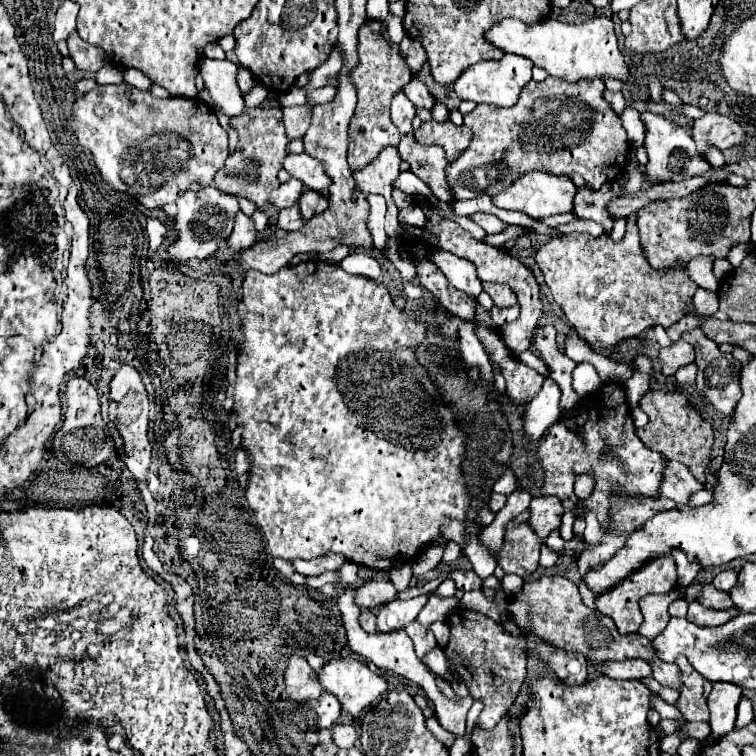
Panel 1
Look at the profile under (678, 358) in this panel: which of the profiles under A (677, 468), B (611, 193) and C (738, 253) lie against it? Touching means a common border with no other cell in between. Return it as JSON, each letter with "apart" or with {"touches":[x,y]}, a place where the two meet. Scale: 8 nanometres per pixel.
{"A":"apart","B":"apart","C":"apart"}

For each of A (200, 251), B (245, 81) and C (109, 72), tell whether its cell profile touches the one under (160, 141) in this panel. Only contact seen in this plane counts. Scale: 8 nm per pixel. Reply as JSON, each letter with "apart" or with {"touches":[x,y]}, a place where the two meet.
{"A":{"touches":[193,190]},"B":"apart","C":{"touches":[111,84]}}

